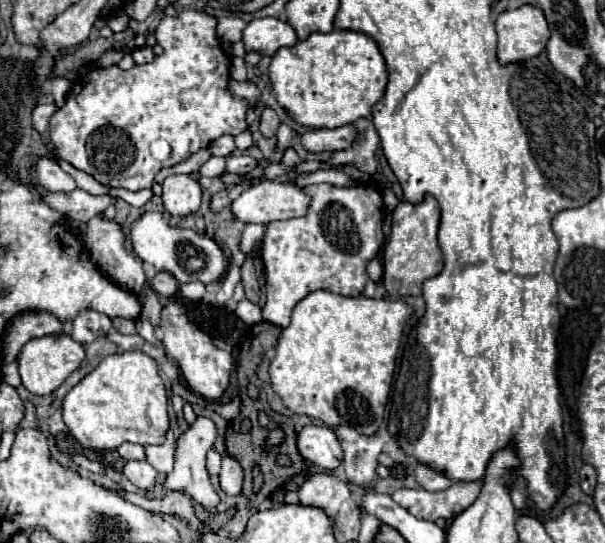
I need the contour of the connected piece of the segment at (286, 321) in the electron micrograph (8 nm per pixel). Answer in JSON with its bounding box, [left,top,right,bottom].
[260,183,384,329]

